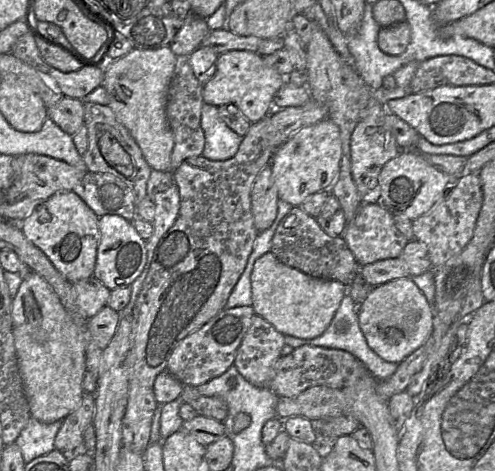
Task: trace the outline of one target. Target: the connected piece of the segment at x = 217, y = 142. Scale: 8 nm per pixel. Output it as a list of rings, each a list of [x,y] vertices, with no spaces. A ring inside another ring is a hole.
[[[203,104],[201,127],[205,135],[205,146],[201,155],[212,161],[224,161],[235,156],[243,137],[221,120],[218,106]]]

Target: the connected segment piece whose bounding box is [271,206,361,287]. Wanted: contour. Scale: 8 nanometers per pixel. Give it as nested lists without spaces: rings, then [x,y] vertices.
[[[301,206],[293,207],[280,221],[271,241],[271,252],[286,266],[300,270],[315,278],[332,279],[349,287],[359,275],[360,265],[342,236],[332,237],[325,233],[317,222],[317,217],[308,215]]]

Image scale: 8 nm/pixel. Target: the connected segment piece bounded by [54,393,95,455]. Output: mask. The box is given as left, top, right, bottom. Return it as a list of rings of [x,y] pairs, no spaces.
[[[84,393],[80,406],[63,419],[54,442],[56,450],[71,455],[83,444],[83,432],[93,422],[94,409],[94,394]]]

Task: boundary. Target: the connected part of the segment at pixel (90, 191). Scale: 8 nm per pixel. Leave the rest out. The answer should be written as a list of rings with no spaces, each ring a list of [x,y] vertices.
[[[88,171],[72,191],[98,217],[120,215],[129,221],[136,217],[134,196],[130,188],[111,174]]]

